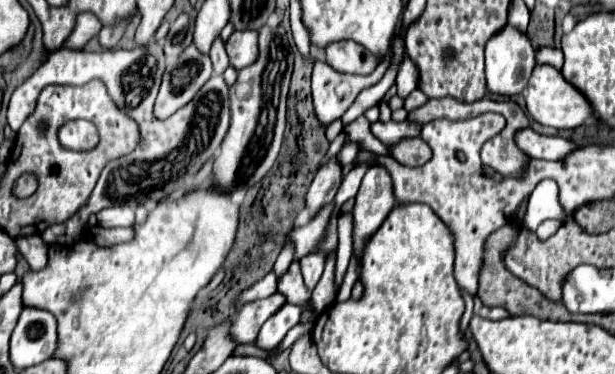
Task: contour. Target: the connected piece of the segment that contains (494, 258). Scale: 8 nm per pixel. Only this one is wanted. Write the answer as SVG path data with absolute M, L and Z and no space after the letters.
M503 225L501 229L493 231L493 235L487 237L485 241L485 255L483 255L483 265L479 271L479 289L477 295L487 307L505 307L511 315L535 315L539 319L557 319L557 321L585 321L587 315L575 315L565 309L565 305L549 301L539 289L533 289L513 273L509 273L503 265L503 251L513 243L517 235L515 225Z

